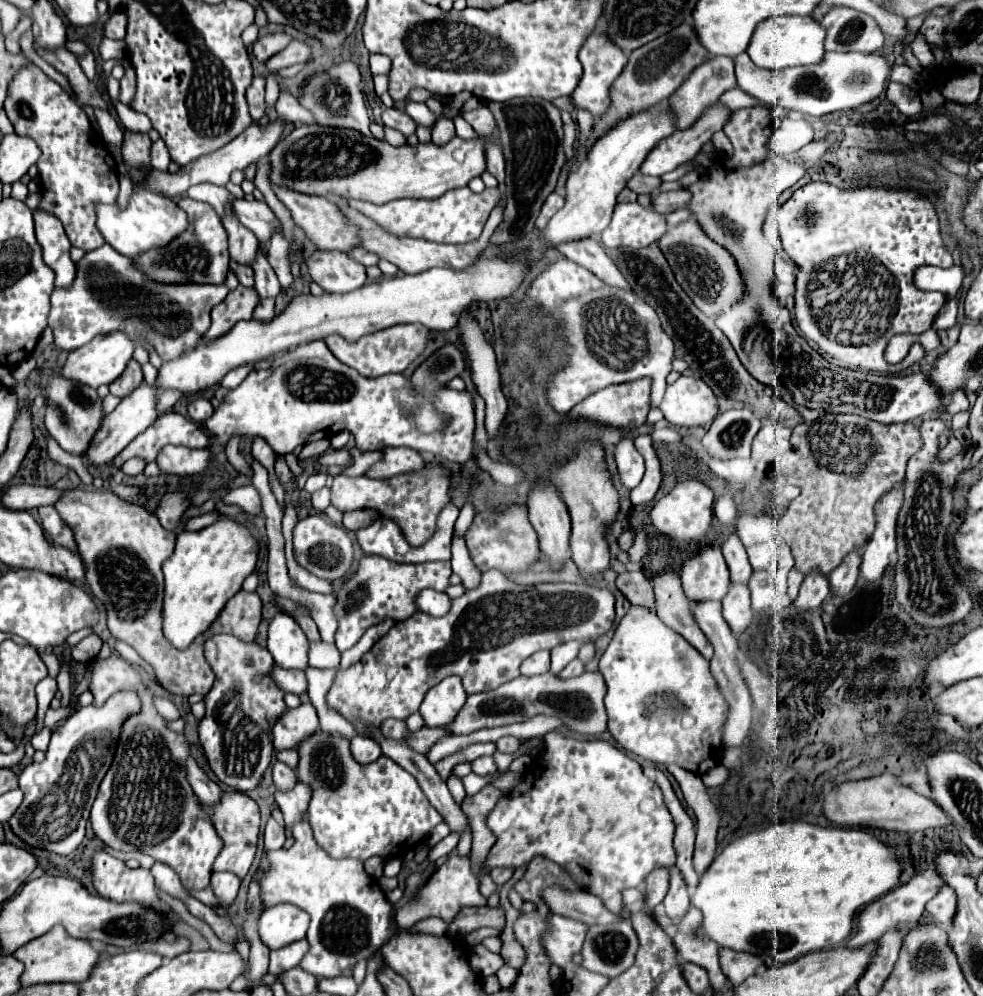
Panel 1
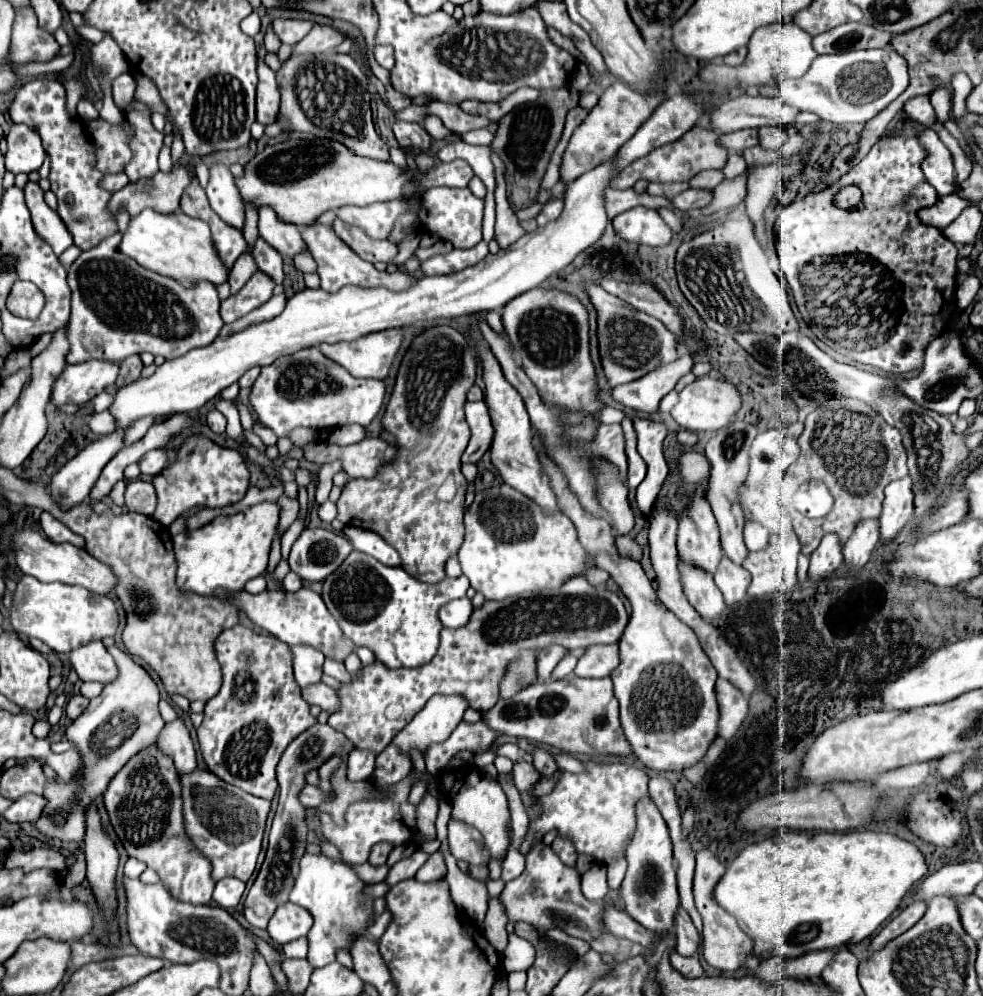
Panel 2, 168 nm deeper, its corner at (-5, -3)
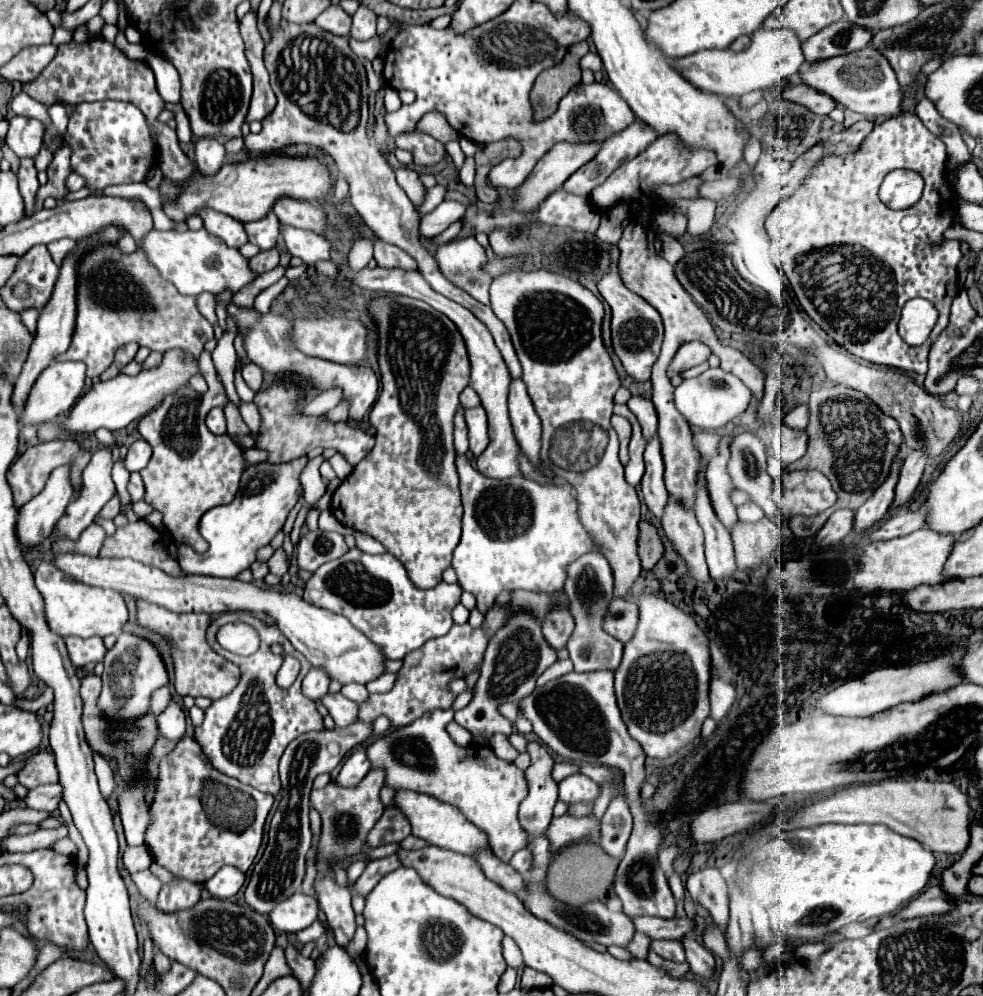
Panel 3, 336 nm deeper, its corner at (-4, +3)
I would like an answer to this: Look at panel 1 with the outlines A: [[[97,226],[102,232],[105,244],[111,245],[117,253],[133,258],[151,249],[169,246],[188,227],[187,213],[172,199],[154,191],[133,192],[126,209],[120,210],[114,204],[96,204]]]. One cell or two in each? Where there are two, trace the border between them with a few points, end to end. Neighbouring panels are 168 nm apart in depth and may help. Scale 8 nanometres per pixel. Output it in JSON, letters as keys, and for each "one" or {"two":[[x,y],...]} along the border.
{"A":"one"}

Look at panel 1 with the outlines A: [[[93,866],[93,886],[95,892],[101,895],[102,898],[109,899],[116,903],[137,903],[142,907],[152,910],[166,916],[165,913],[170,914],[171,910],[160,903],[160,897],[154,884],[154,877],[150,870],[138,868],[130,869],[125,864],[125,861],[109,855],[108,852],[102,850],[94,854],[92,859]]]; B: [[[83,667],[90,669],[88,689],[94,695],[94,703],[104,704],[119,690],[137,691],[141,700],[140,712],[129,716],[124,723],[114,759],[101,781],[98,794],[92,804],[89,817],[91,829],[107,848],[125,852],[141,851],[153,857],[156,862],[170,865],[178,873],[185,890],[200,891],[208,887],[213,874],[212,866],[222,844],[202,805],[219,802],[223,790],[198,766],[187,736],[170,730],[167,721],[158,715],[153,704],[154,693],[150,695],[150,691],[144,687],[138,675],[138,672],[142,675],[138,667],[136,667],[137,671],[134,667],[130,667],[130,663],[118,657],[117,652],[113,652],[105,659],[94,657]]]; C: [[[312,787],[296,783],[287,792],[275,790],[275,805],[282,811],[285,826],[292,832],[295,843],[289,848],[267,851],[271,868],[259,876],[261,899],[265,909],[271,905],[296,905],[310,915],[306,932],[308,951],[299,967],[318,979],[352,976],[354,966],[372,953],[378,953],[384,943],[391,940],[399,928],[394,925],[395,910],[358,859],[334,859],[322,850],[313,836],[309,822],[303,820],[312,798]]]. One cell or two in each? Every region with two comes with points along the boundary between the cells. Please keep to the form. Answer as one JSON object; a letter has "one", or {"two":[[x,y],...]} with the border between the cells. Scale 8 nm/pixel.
{"A":"one","B":{"two":[[192,754],[185,760],[183,769],[189,786],[194,792],[195,797],[202,804]]},"C":"one"}

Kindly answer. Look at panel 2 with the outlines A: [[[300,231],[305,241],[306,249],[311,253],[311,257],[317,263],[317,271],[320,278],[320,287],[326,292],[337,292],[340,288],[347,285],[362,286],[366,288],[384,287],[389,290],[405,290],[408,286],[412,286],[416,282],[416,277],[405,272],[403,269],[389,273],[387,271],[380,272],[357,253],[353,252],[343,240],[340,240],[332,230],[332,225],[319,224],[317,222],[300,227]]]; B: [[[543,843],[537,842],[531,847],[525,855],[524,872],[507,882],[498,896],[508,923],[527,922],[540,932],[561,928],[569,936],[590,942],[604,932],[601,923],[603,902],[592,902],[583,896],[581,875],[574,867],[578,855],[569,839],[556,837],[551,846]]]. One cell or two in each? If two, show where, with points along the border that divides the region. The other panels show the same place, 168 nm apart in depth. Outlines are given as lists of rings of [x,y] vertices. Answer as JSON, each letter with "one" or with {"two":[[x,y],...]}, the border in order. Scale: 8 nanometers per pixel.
{"A":"one","B":{"two":[[550,846],[566,865],[573,867]]}}

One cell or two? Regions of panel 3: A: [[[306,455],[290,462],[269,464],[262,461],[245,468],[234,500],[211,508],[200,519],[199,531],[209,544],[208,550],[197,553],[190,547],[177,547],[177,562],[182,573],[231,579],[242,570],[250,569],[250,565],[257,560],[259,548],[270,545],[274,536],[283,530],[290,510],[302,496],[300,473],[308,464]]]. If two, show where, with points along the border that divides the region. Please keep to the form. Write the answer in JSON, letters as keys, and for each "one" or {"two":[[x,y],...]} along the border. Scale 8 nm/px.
{"A":"one"}

